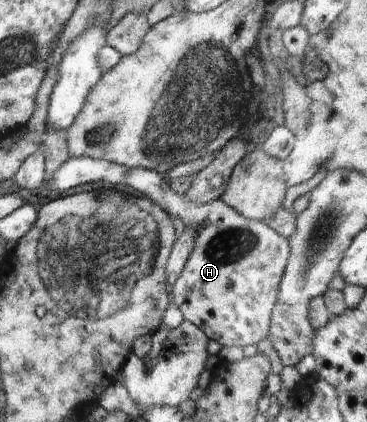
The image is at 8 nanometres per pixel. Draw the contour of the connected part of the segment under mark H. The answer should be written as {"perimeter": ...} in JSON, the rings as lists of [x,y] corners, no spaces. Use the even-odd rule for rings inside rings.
{"perimeter":[[[142,167],[128,168],[126,185],[147,196],[156,205],[160,205],[171,219],[174,217],[182,219],[184,226],[191,227],[197,233],[194,250],[190,253],[180,278],[172,287],[174,304],[178,306],[183,319],[198,327],[208,340],[214,340],[222,347],[243,348],[247,345],[257,345],[268,337],[272,311],[289,257],[290,245],[287,239],[265,222],[246,219],[238,211],[225,205],[221,198],[204,205],[186,201],[184,196],[172,190],[169,182],[155,170]]]}

